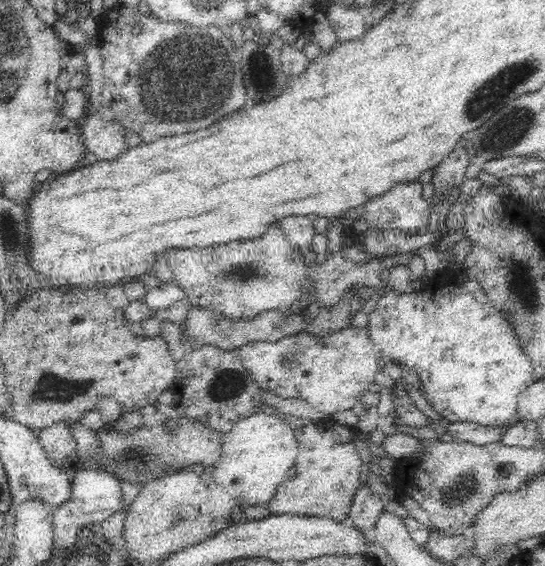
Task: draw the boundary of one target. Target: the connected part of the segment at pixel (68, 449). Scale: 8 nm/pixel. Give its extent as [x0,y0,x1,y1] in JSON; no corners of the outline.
[37,421,77,468]

